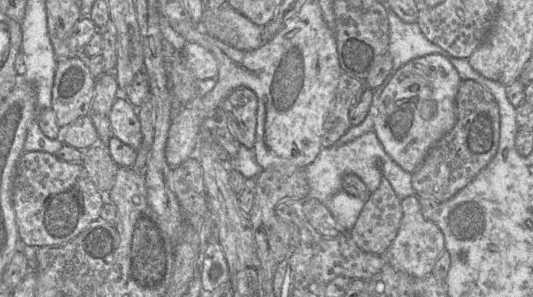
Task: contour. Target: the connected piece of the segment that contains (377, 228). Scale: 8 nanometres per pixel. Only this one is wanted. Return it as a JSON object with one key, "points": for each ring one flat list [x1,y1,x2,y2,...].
{"points":[[383,179,377,190,369,194,359,217,348,235,363,251,383,255,395,239,402,221,401,199,390,183]]}

